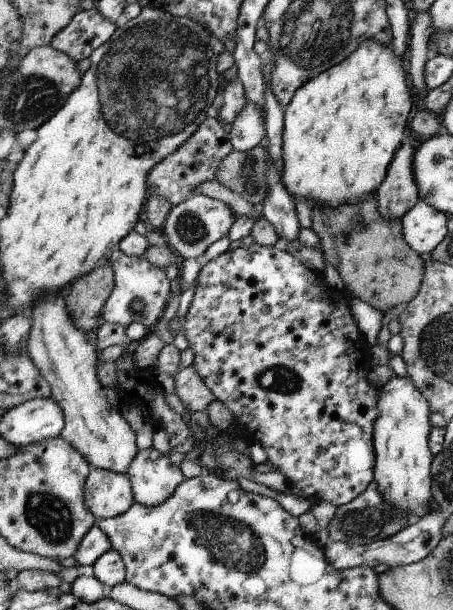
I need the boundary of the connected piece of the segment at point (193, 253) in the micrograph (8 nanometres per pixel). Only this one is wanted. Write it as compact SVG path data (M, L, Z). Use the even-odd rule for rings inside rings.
M194 194L184 202L172 206L160 232L164 235L169 247L178 256L179 261L189 258L196 259L208 250L208 246L212 242L216 242L218 238L228 234L228 230L236 222L236 218L233 209L225 201L219 201L206 195Z

